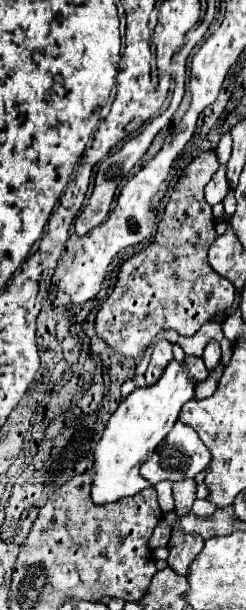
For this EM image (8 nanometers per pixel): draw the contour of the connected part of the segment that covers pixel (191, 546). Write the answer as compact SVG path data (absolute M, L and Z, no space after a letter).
M172 530L172 538L170 538L170 544L168 544L168 550L170 550L168 564L170 564L170 568L174 568L178 574L186 576L190 562L200 554L202 546L204 546L202 536Z

